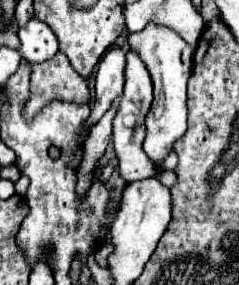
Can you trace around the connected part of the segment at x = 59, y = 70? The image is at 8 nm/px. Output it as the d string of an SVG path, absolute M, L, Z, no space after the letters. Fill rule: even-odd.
M56 53L50 63L32 63L30 95L24 103L26 121L32 121L50 101L68 101L74 105L90 101L86 81L72 69L64 53Z

